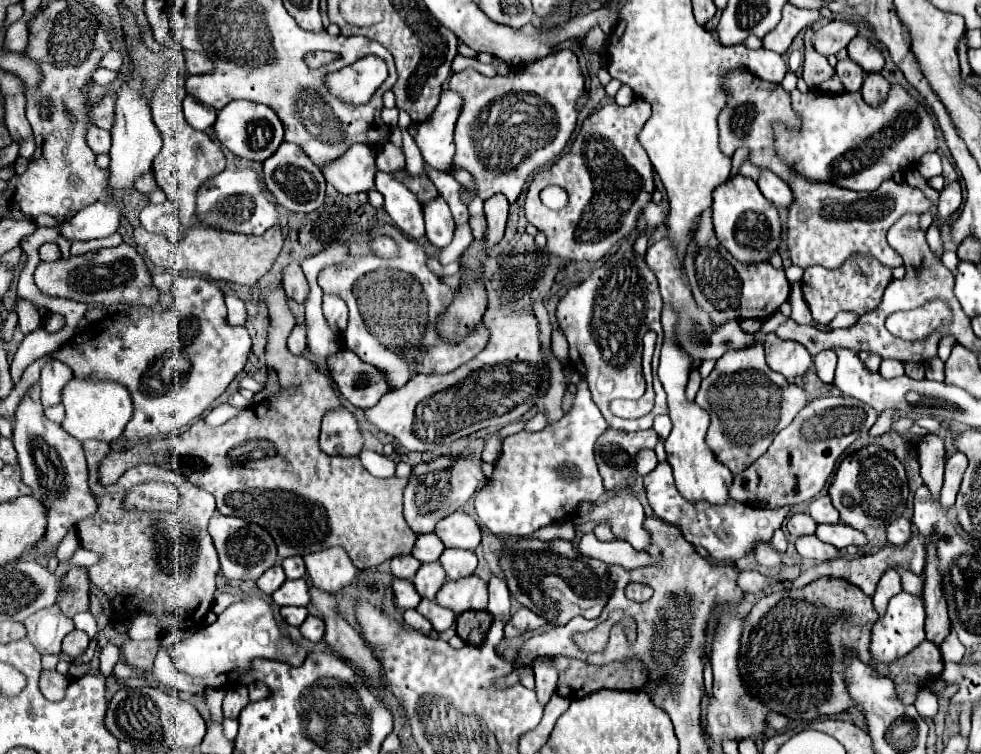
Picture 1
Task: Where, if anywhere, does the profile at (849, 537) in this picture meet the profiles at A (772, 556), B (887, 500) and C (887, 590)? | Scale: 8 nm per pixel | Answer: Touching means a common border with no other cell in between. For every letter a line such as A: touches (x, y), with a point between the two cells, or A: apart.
A: apart
B: touches (853, 527)
C: apart

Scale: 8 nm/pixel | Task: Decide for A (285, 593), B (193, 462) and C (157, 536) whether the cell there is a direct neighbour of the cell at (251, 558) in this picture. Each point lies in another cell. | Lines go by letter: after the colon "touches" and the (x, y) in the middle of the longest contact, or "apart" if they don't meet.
A: apart
B: touches (257, 524)
C: touches (213, 541)

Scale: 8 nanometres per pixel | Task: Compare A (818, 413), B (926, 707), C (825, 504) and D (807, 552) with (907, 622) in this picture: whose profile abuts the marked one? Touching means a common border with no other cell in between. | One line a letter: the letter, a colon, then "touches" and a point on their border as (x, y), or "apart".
A: apart
B: apart
C: apart
D: apart

